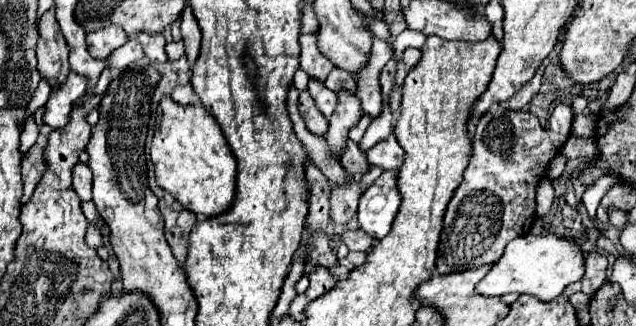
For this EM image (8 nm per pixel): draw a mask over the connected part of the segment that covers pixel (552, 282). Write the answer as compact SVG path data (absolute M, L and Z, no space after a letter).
M525 234L511 240L505 248L503 258L493 264L491 272L477 284L477 292L483 296L503 296L507 292L533 294L539 300L553 300L561 296L565 286L581 280L585 274L585 256L581 244L571 238L557 234Z

